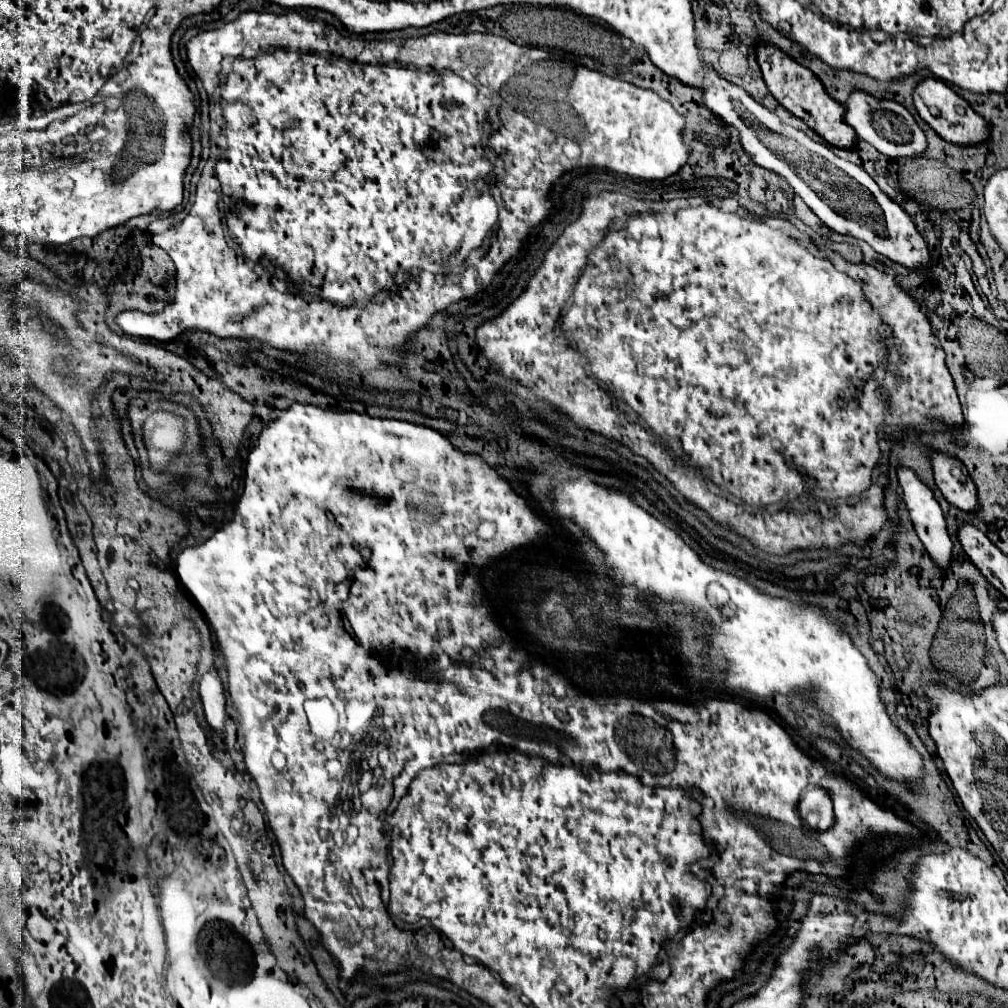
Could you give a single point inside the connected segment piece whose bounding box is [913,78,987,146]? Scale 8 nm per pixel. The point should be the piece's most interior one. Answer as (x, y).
(958, 123)

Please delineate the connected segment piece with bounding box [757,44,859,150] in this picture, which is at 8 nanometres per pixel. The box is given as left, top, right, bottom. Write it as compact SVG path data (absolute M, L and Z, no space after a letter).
M771 44L757 46L757 62L761 66L769 92L775 96L775 100L783 108L787 108L793 116L801 118L813 132L817 132L831 146L845 148L845 150L853 150L857 146L859 138L857 138L855 130L851 130L851 126L847 126L847 122L845 122L845 112L847 112L845 104L835 102L823 90L823 84L819 82L819 78L815 78L815 74L811 74L809 68L803 68L801 64L797 64L793 58L789 58L785 52L781 52L779 48L775 48Z

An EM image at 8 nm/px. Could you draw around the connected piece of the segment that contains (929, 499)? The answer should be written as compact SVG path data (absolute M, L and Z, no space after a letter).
M899 468L899 484L903 488L903 500L907 504L907 510L911 514L911 522L915 526L915 532L919 536L919 540L923 542L927 554L931 556L931 560L939 566L939 568L947 568L947 564L951 562L951 548L953 548L953 542L947 534L947 524L945 524L945 518L943 518L943 512L937 504L937 500L933 498L933 492L915 476L913 470L909 468Z

